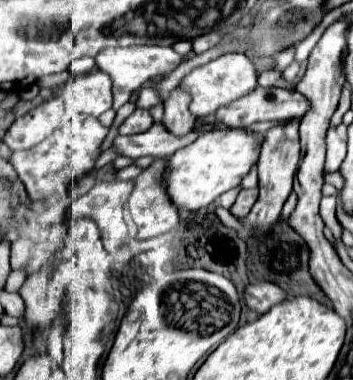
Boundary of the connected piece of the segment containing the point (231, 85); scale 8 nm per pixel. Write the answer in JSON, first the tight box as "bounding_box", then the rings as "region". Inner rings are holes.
{"bounding_box":[180,52,258,118],"region":[[[234,52],[234,54],[224,54],[204,66],[194,68],[188,76],[182,78],[180,86],[192,94],[190,112],[194,112],[196,118],[206,118],[206,116],[214,114],[218,106],[228,104],[228,102],[252,92],[258,86],[258,76],[256,76],[254,62],[244,52]]]}

